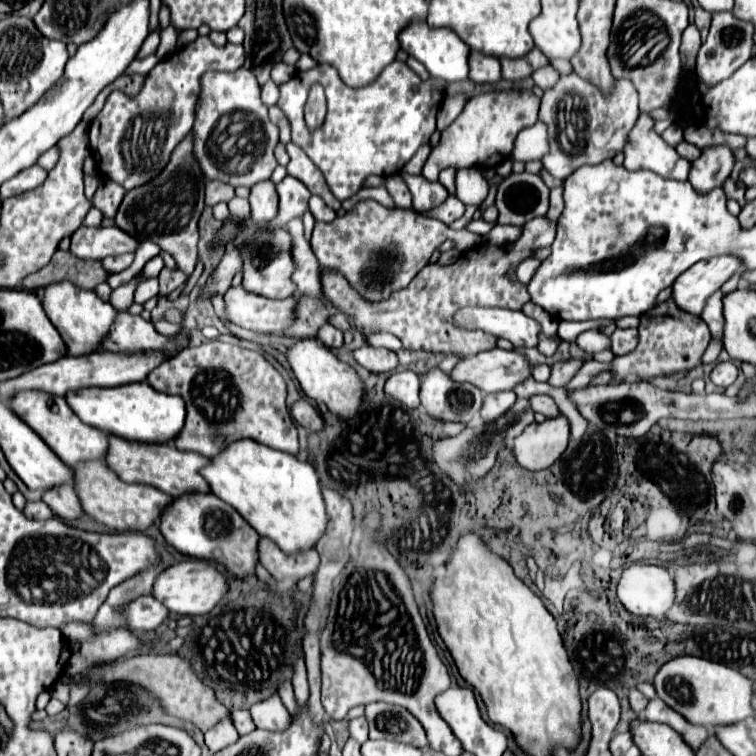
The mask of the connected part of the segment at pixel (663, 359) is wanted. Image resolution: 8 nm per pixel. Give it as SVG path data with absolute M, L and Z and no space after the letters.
M666 299L664 303L656 305L650 309L650 313L640 315L640 325L638 325L638 347L622 357L614 357L610 363L598 363L594 359L586 361L582 369L574 375L574 379L566 385L566 389L580 389L588 387L592 379L604 371L612 373L618 383L624 383L628 379L638 379L638 381L652 381L656 377L668 377L674 373L688 373L696 367L702 365L702 355L710 343L710 329L702 321L702 317L690 315L682 311L674 299Z

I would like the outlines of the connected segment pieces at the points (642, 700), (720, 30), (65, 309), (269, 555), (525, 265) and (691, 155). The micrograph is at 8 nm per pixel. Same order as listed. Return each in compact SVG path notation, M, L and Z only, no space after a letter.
M636 687L626 689L626 695L628 695L628 699L630 699L630 707L632 707L632 711L638 713L638 715L642 715L642 711L644 711L648 699L646 699L646 697L636 689Z
M714 11L712 13L712 27L708 33L706 43L702 43L696 59L696 73L702 75L702 81L714 85L726 77L730 77L738 67L742 67L754 49L754 25L734 17L732 11Z
M62 281L62 283L54 283L46 287L42 305L44 305L48 319L62 333L62 339L68 347L68 355L88 355L88 353L98 351L102 341L106 339L106 333L110 333L114 315L118 313L110 303L102 301L94 291L80 289L72 285L70 281Z
M266 537L260 539L258 549L260 549L260 563L270 571L270 575L276 581L284 581L288 577L304 579L308 575L314 575L320 565L320 557L316 549L310 549L306 553L286 555L278 549L278 545L274 545L274 541Z
M526 259L526 261L520 261L520 263L514 267L518 281L524 283L524 285L528 285L528 281L532 279L532 275L534 275L534 271L536 271L538 265L540 265L538 259Z
M686 141L678 143L678 145L676 145L676 151L678 151L684 159L688 159L690 163L696 161L696 159L702 155L702 151L700 151L696 145L690 145L690 143L686 143Z

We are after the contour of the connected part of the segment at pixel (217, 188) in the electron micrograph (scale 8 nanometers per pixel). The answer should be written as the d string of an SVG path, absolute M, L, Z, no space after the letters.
M208 181L206 183L206 205L216 205L220 201L230 201L234 197L234 187L222 181Z

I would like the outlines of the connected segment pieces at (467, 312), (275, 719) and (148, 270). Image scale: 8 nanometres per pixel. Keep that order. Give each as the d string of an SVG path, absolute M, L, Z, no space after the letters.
M466 307L454 313L454 325L462 325L462 329L482 329L494 337L504 337L508 339L516 349L522 347L536 347L538 345L538 333L540 325L526 317L522 311L512 311L512 309L502 309L502 307Z
M276 693L266 697L266 701L258 701L258 705L252 705L250 715L258 729L284 731L290 725L290 713L282 705L282 701Z
M156 255L154 259L150 259L150 261L144 265L144 269L142 269L142 279L152 279L152 277L158 277L164 266L162 257L160 257L160 255Z

